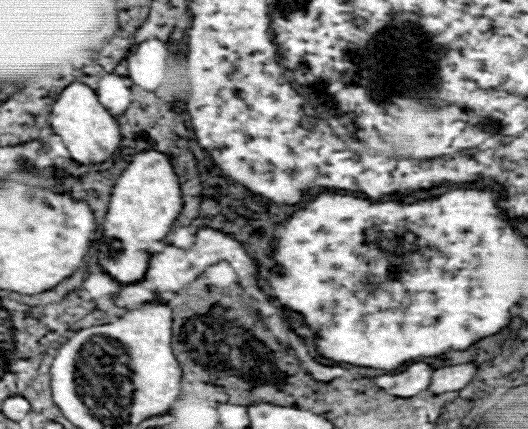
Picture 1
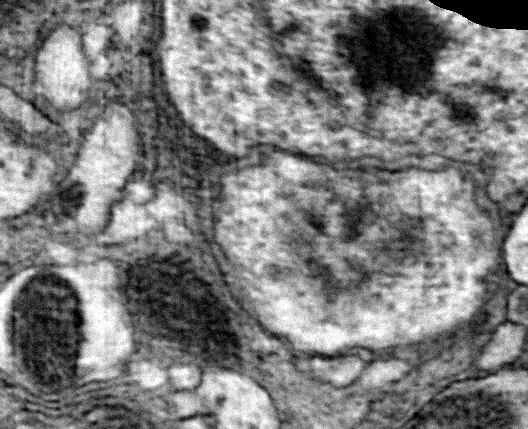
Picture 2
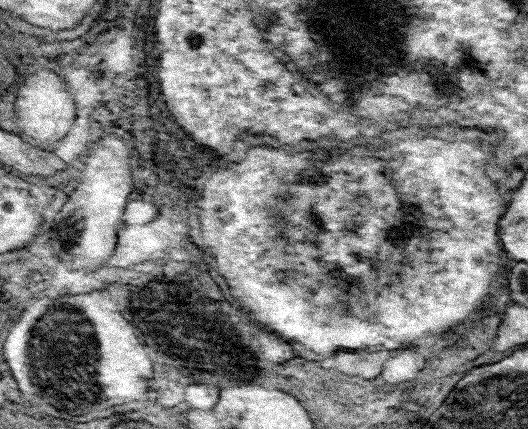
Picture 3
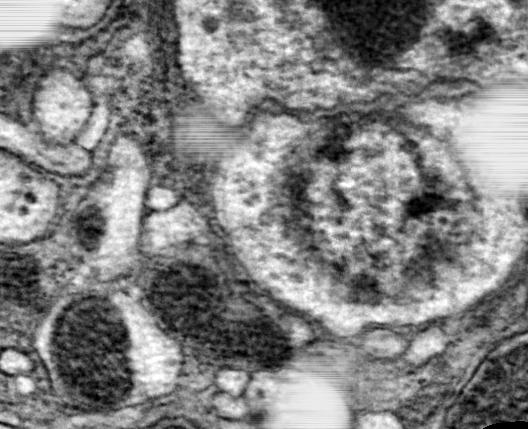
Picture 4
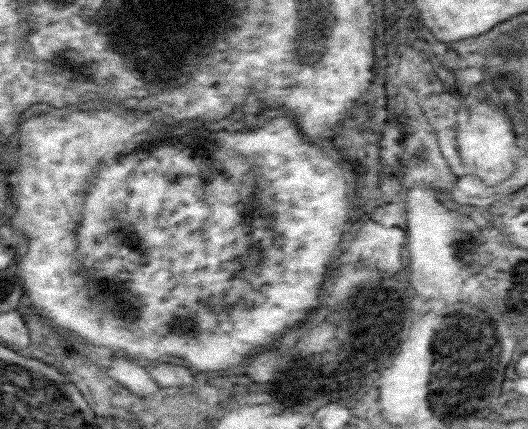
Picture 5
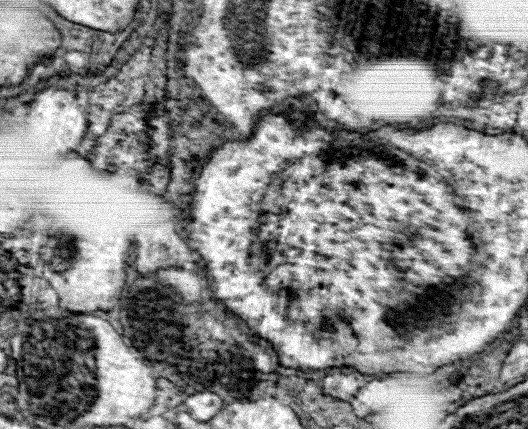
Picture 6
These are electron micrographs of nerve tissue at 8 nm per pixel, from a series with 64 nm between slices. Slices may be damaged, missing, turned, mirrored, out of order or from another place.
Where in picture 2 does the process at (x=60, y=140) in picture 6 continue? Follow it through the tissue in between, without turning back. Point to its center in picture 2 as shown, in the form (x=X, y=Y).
(x=61, y=63)

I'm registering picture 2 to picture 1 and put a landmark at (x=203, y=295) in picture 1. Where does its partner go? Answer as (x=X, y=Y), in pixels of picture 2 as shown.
(x=161, y=244)

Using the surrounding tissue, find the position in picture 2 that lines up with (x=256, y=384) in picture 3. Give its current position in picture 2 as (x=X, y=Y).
(x=235, y=373)

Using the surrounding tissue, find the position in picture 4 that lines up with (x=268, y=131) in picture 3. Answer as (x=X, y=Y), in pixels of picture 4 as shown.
(x=287, y=110)

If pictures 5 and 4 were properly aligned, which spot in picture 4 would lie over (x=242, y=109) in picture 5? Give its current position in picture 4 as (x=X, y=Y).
(x=301, y=87)

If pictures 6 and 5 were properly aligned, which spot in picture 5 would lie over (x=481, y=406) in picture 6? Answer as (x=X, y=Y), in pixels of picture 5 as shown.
(x=41, y=372)

